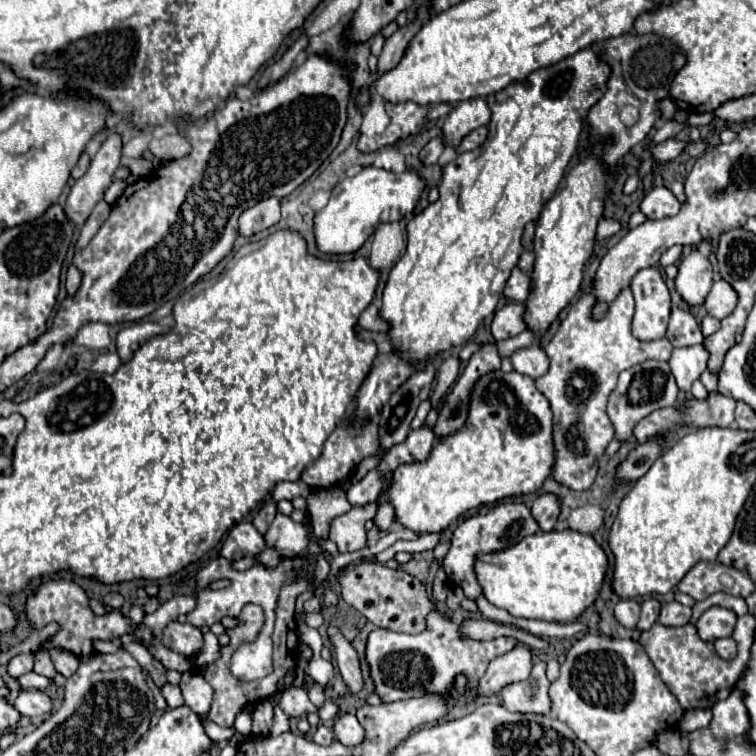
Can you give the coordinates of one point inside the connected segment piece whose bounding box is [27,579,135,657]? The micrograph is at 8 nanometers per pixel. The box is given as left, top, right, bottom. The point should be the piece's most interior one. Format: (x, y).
(64, 601)

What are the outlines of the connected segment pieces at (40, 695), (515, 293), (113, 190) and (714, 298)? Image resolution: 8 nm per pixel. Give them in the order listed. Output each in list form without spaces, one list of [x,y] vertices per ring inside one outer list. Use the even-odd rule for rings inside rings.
[[[21,691],[19,697],[13,703],[17,707],[17,711],[21,715],[27,717],[37,717],[37,715],[45,715],[53,709],[53,701],[49,699],[49,695],[45,691]]]
[[[519,267],[513,269],[513,273],[509,275],[507,283],[505,283],[505,289],[503,289],[503,295],[509,299],[509,301],[525,301],[527,295],[531,291],[531,279],[527,273],[523,273]]]
[[[117,179],[117,181],[113,181],[111,185],[109,185],[109,189],[105,191],[105,201],[109,203],[109,205],[113,205],[119,197],[121,197],[121,193],[125,191],[125,187],[127,187],[127,183],[123,181],[123,179]]]
[[[723,279],[713,283],[711,293],[705,299],[705,309],[715,319],[725,319],[737,305],[737,291]]]

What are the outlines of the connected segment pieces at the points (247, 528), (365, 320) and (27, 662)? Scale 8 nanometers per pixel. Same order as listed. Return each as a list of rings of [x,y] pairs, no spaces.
[[[237,523],[229,533],[227,539],[221,545],[221,555],[227,561],[235,561],[241,557],[253,557],[265,549],[263,535],[249,523]]]
[[[373,303],[361,313],[361,317],[359,317],[359,325],[361,325],[363,329],[367,329],[367,331],[381,331],[383,323],[381,323],[381,319],[379,319],[379,311],[377,311],[377,307],[375,307]]]
[[[21,653],[9,661],[9,675],[11,677],[21,677],[29,671],[33,671],[33,661],[35,653]]]

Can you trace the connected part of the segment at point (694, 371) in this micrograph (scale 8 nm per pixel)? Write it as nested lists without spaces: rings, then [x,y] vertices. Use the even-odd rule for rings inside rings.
[[[693,345],[693,347],[681,347],[673,349],[673,355],[669,359],[671,373],[675,381],[679,381],[681,391],[689,391],[691,383],[699,379],[699,375],[707,369],[709,353],[705,353],[705,345]]]

